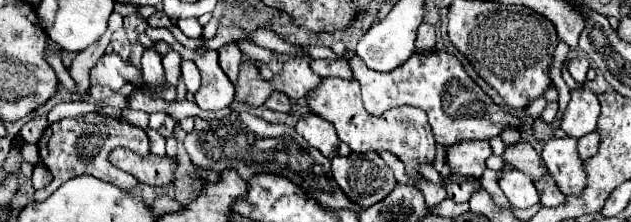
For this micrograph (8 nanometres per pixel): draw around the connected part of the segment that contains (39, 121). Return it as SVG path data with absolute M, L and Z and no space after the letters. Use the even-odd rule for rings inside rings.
M37 116L33 120L29 120L23 128L21 128L21 138L27 142L27 144L37 144L41 134L45 132L47 128L47 116Z

